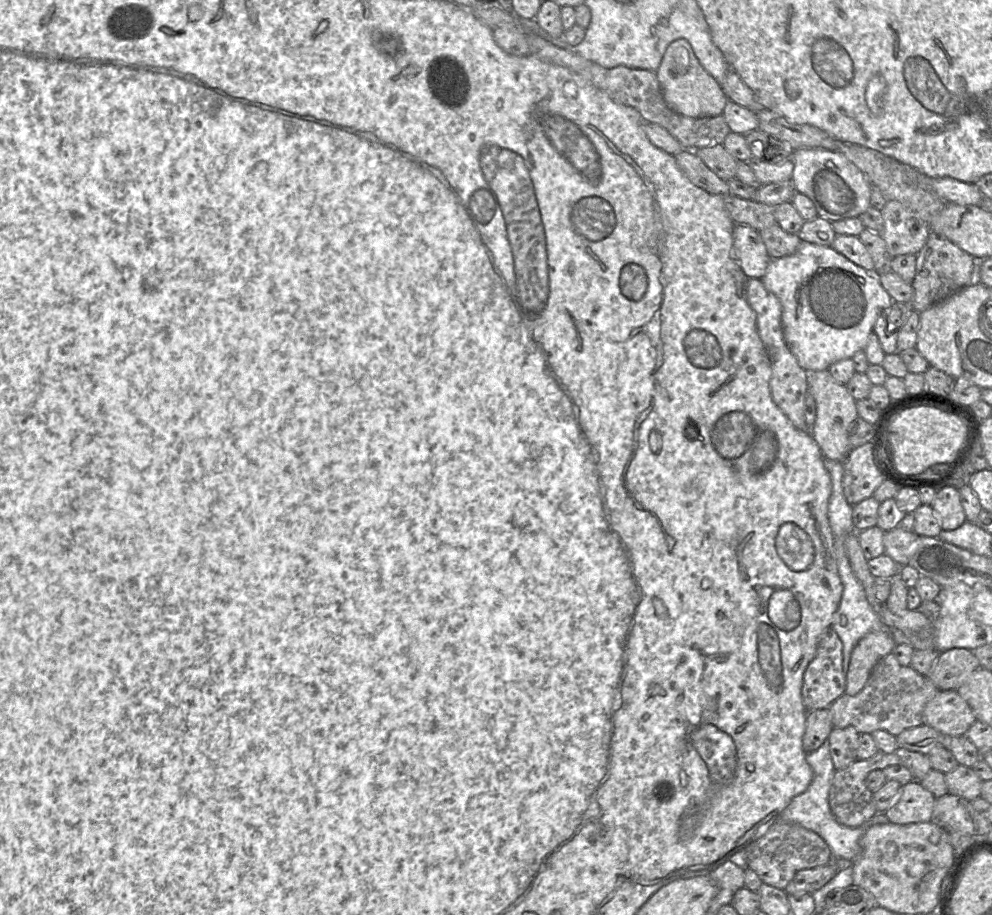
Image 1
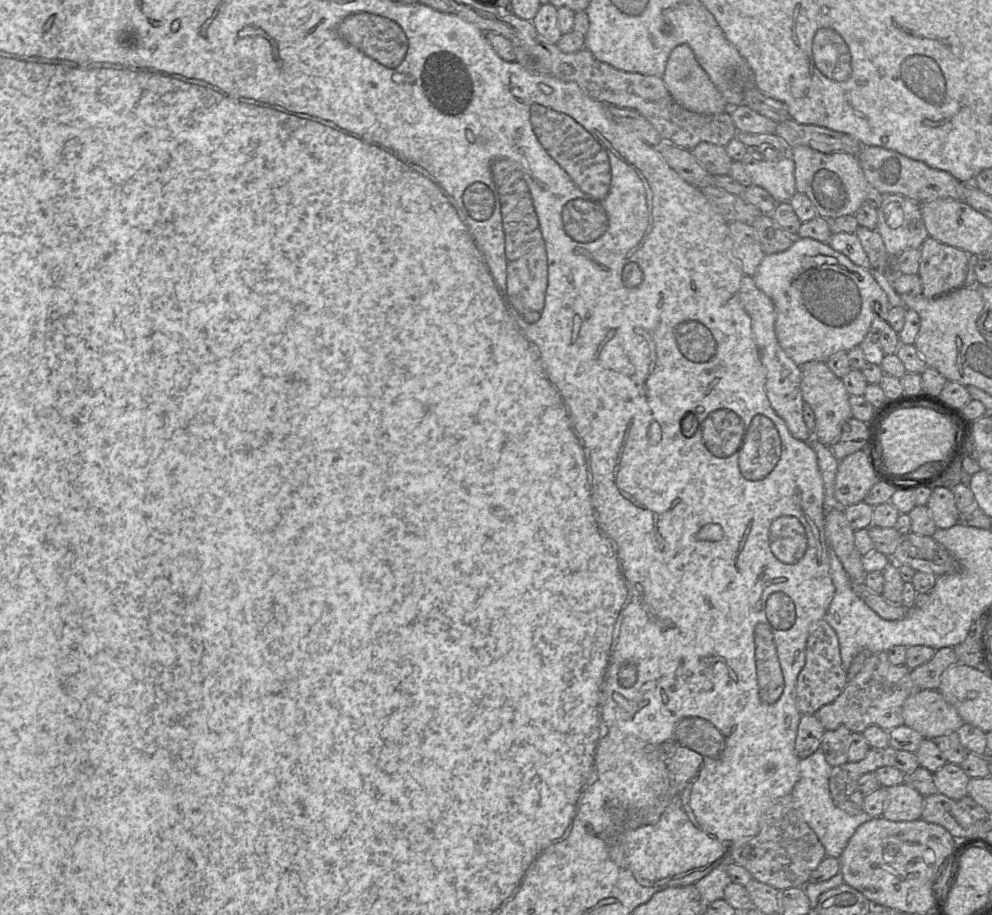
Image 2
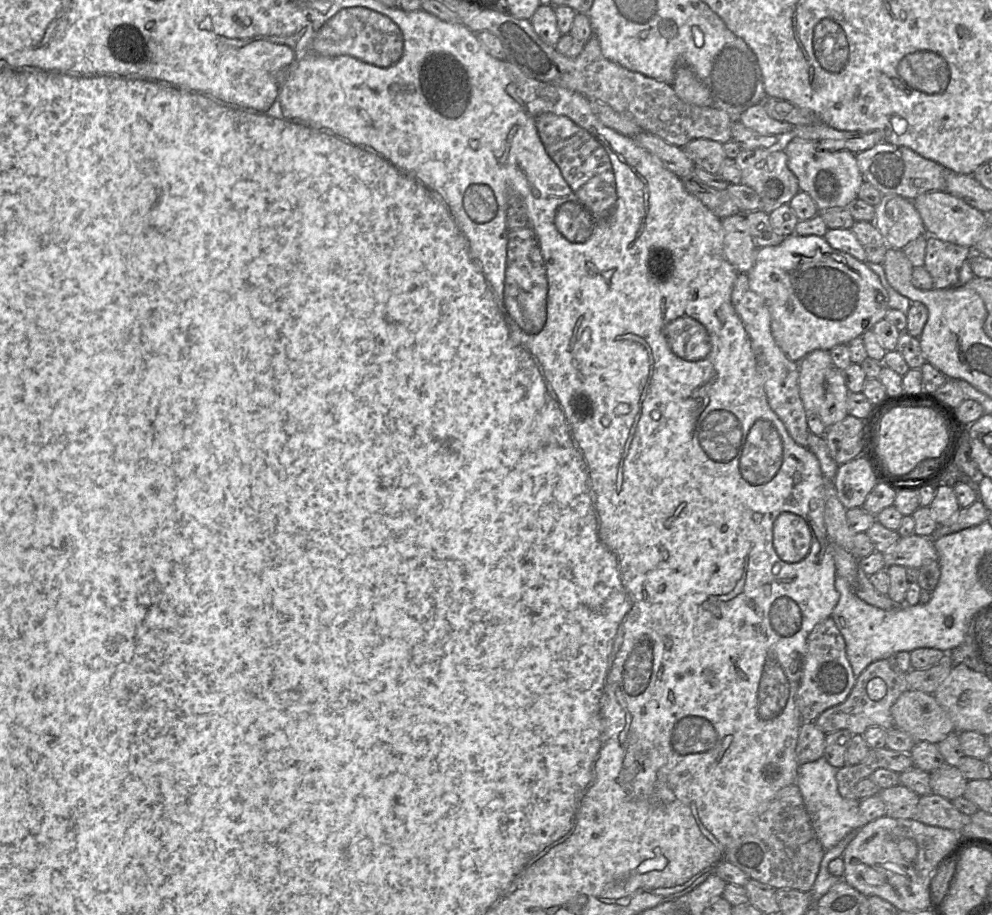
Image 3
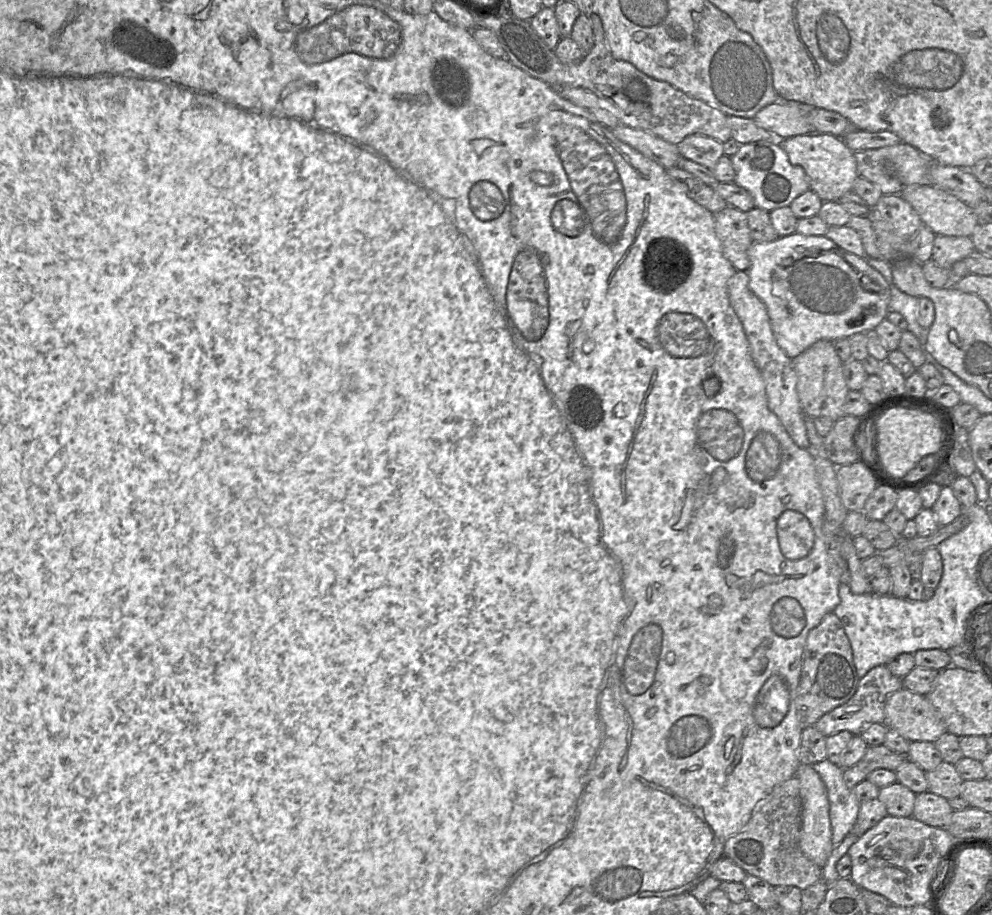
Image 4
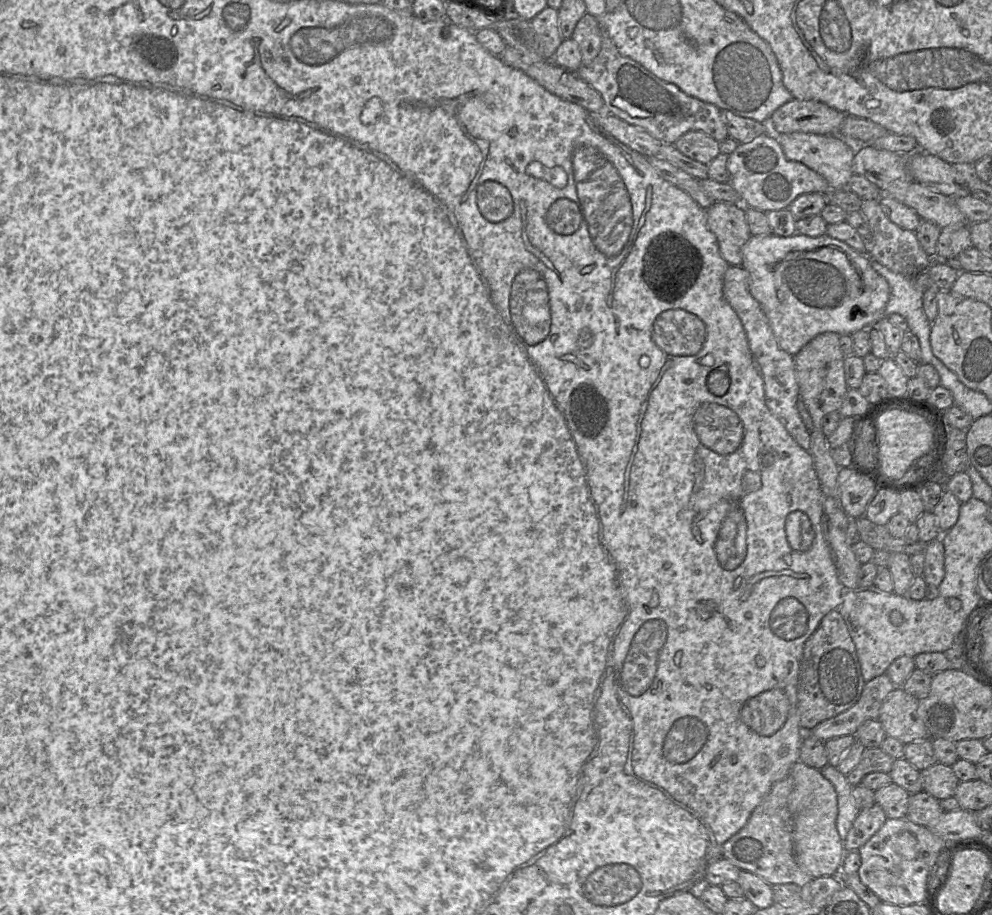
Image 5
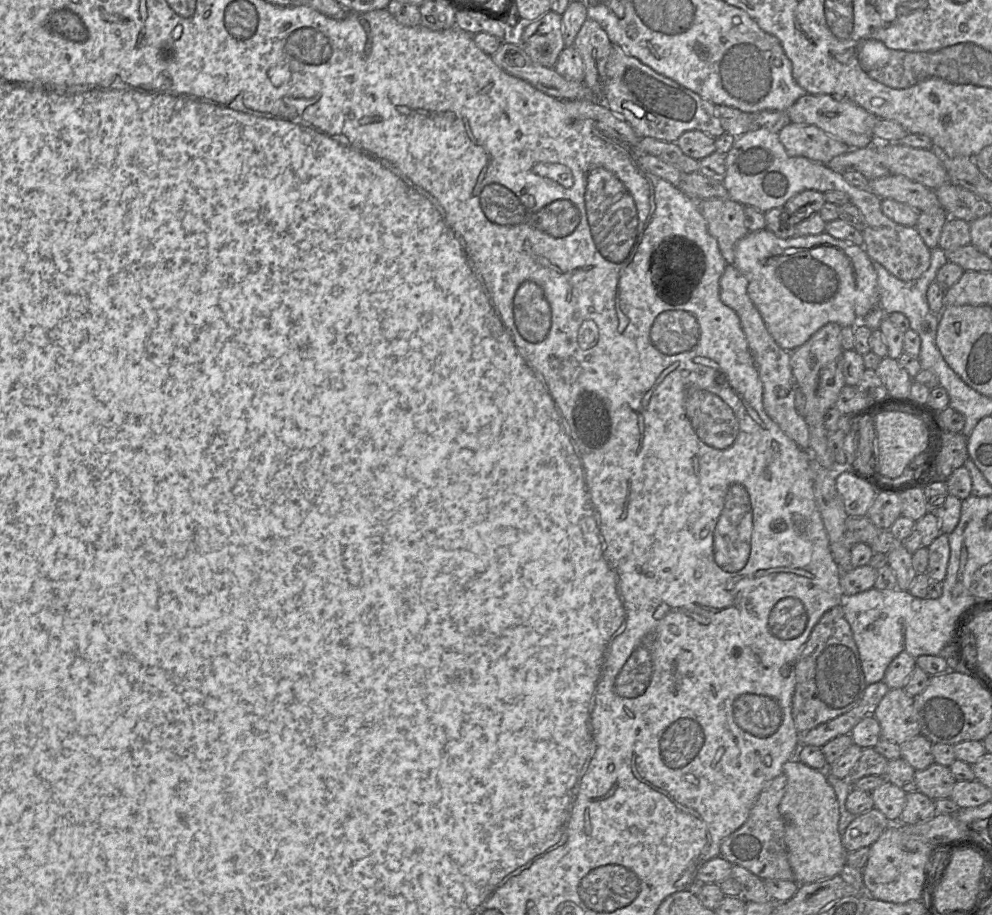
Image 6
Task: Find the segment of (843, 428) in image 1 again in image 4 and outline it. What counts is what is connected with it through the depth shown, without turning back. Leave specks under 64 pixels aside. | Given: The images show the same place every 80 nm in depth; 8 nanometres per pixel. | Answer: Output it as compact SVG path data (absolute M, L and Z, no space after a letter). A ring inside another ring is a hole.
M820 340L793 359L798 398L806 417L828 417L836 421L844 416L843 405L849 388L843 375L843 362L836 353L834 342Z

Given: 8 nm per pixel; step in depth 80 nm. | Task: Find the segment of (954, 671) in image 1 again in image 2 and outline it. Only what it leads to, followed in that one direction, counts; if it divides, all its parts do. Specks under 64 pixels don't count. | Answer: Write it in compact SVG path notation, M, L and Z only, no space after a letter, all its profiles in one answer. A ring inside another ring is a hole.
M954 647L936 650L930 661L911 670L916 689L938 690L943 673L957 662Z

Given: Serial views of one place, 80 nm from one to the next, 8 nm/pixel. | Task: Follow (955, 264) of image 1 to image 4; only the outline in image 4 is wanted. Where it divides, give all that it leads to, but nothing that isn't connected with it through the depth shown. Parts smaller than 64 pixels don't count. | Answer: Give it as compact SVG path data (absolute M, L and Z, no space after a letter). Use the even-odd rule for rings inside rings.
M937 234L933 242L931 259L940 267L951 270L955 262L963 260L974 250L971 237Z

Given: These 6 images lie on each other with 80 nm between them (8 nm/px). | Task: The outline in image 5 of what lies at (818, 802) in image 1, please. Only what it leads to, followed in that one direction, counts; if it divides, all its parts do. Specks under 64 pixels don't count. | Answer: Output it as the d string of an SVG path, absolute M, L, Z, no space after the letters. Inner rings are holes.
M828 764L820 770L822 775L831 782L836 791L838 804L836 828L840 838L844 842L855 818L861 810L852 796L852 788L854 786L834 766Z

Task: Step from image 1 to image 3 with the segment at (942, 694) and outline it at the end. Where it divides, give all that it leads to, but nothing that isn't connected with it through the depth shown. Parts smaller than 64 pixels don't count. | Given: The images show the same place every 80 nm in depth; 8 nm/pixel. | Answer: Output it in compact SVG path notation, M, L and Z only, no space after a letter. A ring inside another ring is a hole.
M908 689L891 708L894 727L910 734L916 741L937 744L954 731L946 711L933 694Z

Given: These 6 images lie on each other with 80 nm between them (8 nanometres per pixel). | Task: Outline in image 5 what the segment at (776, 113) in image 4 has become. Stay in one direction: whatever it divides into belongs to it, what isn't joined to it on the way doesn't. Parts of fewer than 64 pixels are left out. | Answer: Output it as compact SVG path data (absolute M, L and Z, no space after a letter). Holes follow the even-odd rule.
M793 98L771 115L770 122L780 134L840 135L844 119L843 112L823 102Z

